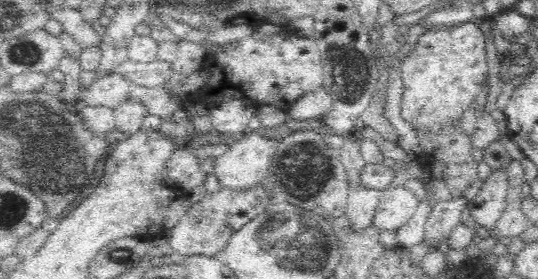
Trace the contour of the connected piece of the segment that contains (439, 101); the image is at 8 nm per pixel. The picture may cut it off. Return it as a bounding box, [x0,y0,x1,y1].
[400,19,486,130]

